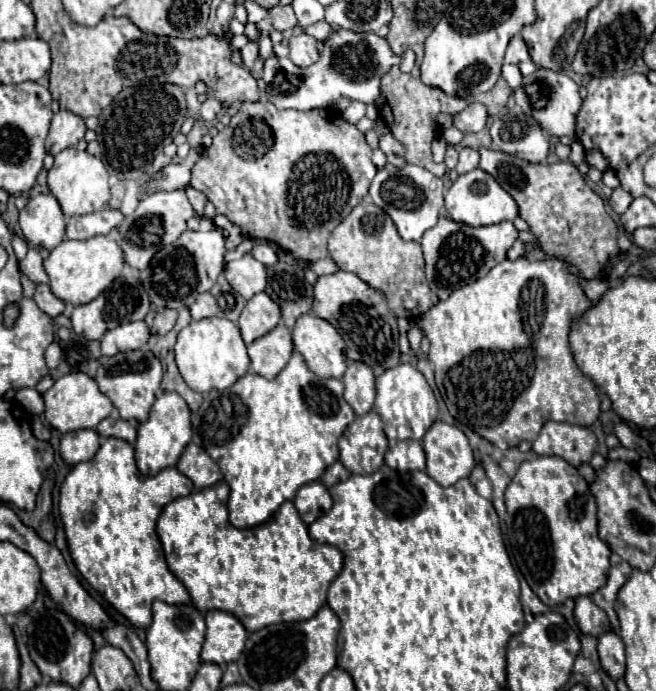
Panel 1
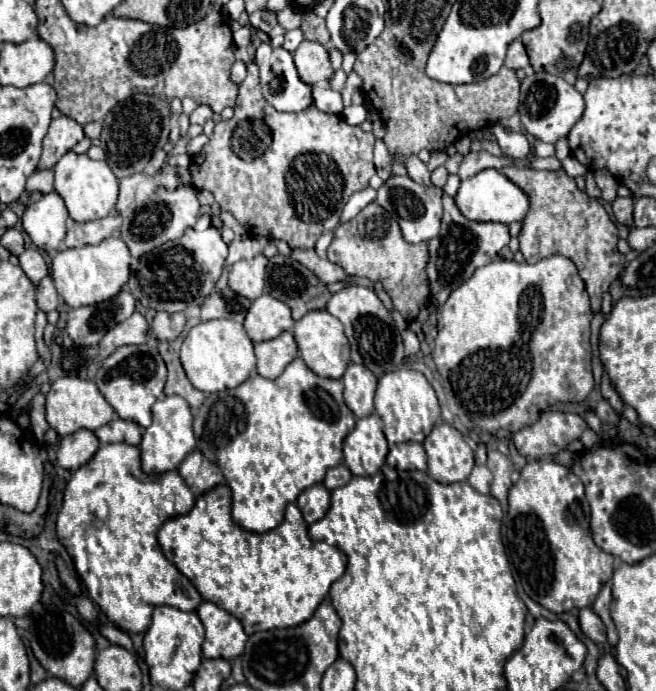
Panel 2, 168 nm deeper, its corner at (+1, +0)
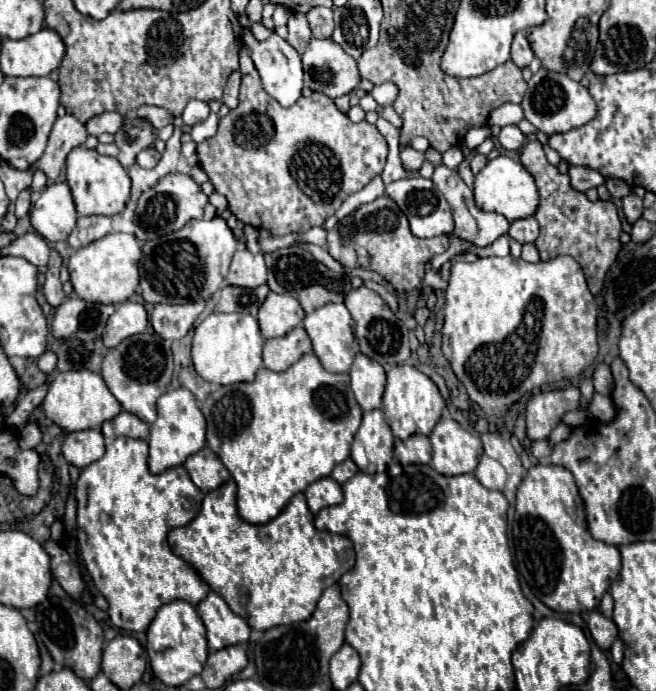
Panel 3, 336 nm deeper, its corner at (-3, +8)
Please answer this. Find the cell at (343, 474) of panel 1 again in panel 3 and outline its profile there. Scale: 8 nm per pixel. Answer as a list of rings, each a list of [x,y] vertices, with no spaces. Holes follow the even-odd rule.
[[[346,459],[346,461],[342,461],[340,465],[336,465],[336,467],[334,467],[334,471],[332,471],[332,477],[334,477],[338,483],[344,483],[346,479],[354,477],[356,473],[358,473],[358,467],[356,467],[356,463],[354,463],[352,459]]]

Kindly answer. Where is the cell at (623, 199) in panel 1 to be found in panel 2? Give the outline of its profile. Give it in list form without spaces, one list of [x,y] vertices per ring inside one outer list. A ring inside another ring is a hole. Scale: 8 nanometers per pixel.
[[[618,197],[612,203],[612,213],[614,213],[616,221],[626,227],[632,227],[632,211],[634,211],[634,199],[630,199],[630,197]]]

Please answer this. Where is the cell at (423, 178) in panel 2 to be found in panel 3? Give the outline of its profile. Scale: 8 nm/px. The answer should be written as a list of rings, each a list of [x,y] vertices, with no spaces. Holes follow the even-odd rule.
[[[438,165],[434,169],[434,175],[432,175],[432,183],[442,191],[442,195],[446,197],[446,201],[450,203],[452,207],[452,215],[454,215],[454,229],[452,229],[452,235],[472,243],[474,247],[488,247],[492,245],[498,237],[506,235],[508,229],[510,229],[510,223],[504,215],[498,215],[498,213],[486,213],[486,211],[480,211],[476,205],[474,205],[474,199],[472,199],[472,189],[464,185],[464,181],[460,179],[460,175],[452,169],[448,169],[446,165]]]

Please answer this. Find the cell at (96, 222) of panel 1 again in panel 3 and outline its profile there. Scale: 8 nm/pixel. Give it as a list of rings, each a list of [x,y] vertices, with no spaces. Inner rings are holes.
[[[78,217],[78,223],[68,237],[68,245],[72,249],[80,249],[92,241],[102,239],[108,233],[112,233],[112,217]]]

